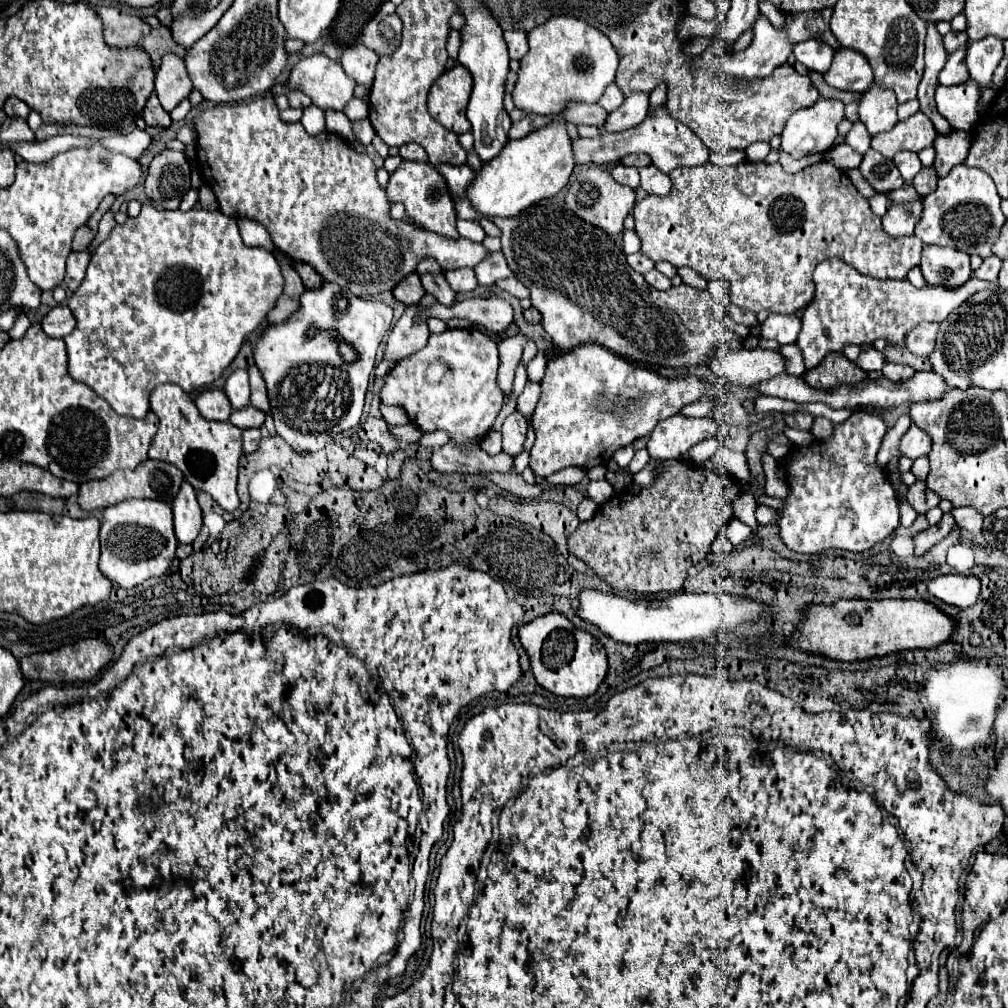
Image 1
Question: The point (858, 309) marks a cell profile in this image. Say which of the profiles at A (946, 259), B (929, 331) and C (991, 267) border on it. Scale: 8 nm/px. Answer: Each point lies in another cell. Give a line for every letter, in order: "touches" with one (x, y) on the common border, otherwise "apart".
A: touches (949, 288)
B: touches (915, 327)
C: touches (982, 279)

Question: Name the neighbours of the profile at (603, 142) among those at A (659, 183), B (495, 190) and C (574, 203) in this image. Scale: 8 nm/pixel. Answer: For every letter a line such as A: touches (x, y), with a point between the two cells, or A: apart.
A: touches (659, 169)
B: touches (573, 153)
C: touches (594, 164)

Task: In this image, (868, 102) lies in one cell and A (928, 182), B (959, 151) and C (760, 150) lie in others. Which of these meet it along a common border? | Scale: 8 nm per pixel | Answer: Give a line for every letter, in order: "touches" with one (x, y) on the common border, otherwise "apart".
A: apart
B: apart
C: apart

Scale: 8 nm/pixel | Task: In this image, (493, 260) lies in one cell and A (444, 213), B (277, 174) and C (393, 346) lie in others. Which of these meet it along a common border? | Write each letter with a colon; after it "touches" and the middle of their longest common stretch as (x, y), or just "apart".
A: apart
B: touches (482, 259)
C: apart

